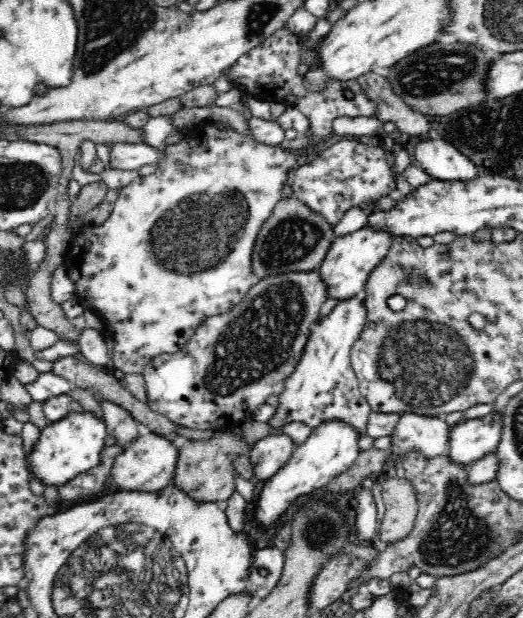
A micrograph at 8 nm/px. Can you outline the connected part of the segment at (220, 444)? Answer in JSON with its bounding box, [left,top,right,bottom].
[173,429,254,504]

